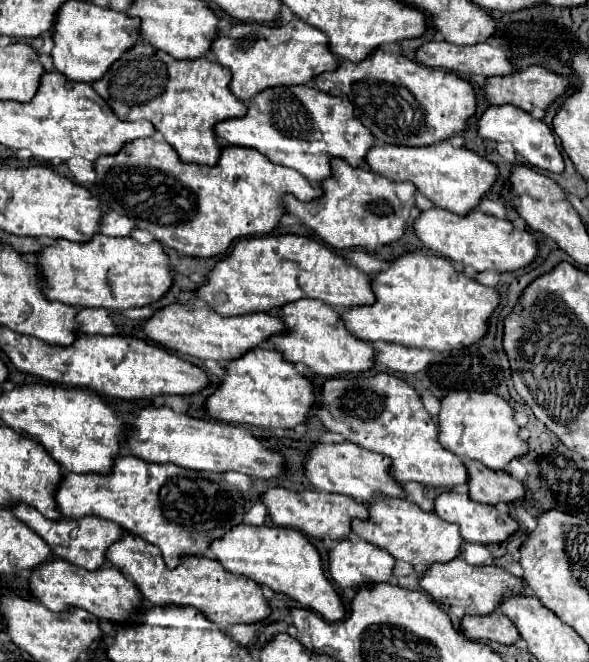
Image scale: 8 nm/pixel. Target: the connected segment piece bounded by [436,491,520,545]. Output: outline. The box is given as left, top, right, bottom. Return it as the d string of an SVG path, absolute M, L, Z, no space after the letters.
M448 491L448 493L442 493L436 497L436 515L448 523L458 525L460 535L468 543L482 543L482 545L504 543L510 535L514 535L520 529L510 513L500 511L498 507L492 507L492 505L476 503L466 493L456 493L456 491Z

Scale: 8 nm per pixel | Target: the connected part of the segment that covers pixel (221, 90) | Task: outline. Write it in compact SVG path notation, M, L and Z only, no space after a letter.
M142 43L134 45L130 51L126 51L110 69L108 73L92 83L92 87L96 89L96 93L106 99L106 103L114 109L114 113L120 119L126 121L136 121L136 119L146 119L150 121L156 131L176 149L176 153L180 155L182 161L192 161L192 163L202 163L202 165L216 165L216 159L220 159L220 151L222 151L222 143L220 139L216 139L216 133L212 131L212 127L224 119L238 119L246 115L246 103L242 103L240 99L236 99L228 85L230 85L230 71L222 65L218 65L216 61L210 61L206 57L196 59L196 61L178 61L174 57L170 57L164 51L156 51L152 57L144 57L142 55Z

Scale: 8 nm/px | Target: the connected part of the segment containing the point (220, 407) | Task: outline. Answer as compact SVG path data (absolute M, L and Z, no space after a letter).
M256 347L244 357L228 363L226 375L214 395L208 397L206 409L214 419L228 423L254 425L262 429L294 429L308 423L314 405L316 393L312 381L298 373L276 349Z

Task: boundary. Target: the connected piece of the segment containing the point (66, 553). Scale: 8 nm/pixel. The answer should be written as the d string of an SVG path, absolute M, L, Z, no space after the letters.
M16 505L16 507L12 507L12 513L22 523L26 523L30 529L34 529L52 547L52 551L54 551L56 557L60 557L64 561L70 561L70 563L76 563L76 565L80 565L84 569L102 567L106 563L106 551L108 551L110 543L120 541L122 535L126 533L126 529L122 529L118 523L96 519L96 517L50 521L42 513L32 511L32 507L28 507L28 505Z

